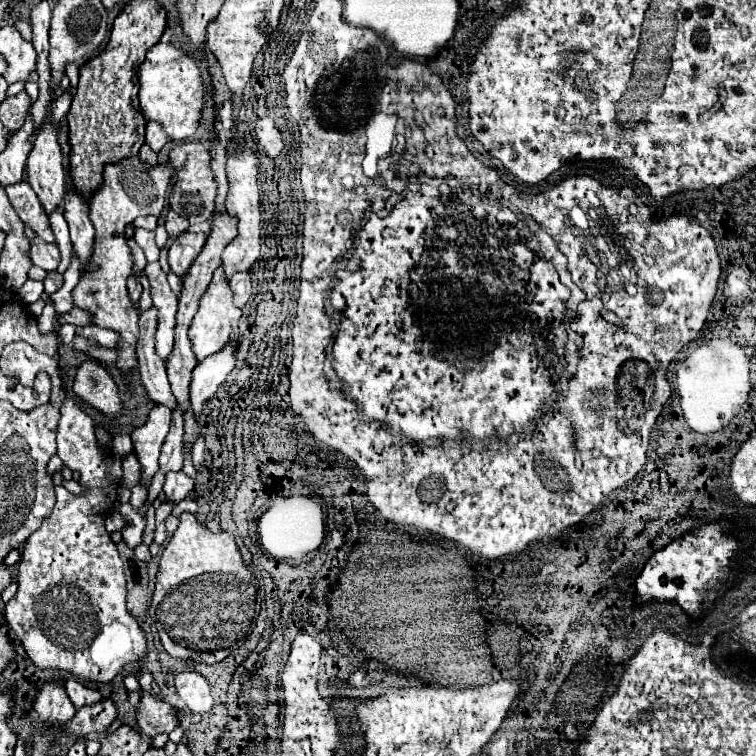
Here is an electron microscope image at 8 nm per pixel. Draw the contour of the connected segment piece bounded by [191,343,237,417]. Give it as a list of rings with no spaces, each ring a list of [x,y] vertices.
[[[225,345],[219,353],[203,359],[195,369],[193,369],[193,379],[191,379],[191,407],[195,417],[199,417],[203,403],[215,395],[219,385],[225,381],[225,377],[233,371],[235,367],[235,353],[237,345]]]

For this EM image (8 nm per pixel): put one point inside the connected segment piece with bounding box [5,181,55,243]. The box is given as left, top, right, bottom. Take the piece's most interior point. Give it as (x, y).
(22, 197)

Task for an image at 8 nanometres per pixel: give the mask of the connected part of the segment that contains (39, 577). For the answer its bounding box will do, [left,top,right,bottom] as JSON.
[5,387,147,683]

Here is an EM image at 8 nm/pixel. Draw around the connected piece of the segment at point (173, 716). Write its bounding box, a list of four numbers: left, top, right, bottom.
[137,693,177,737]

